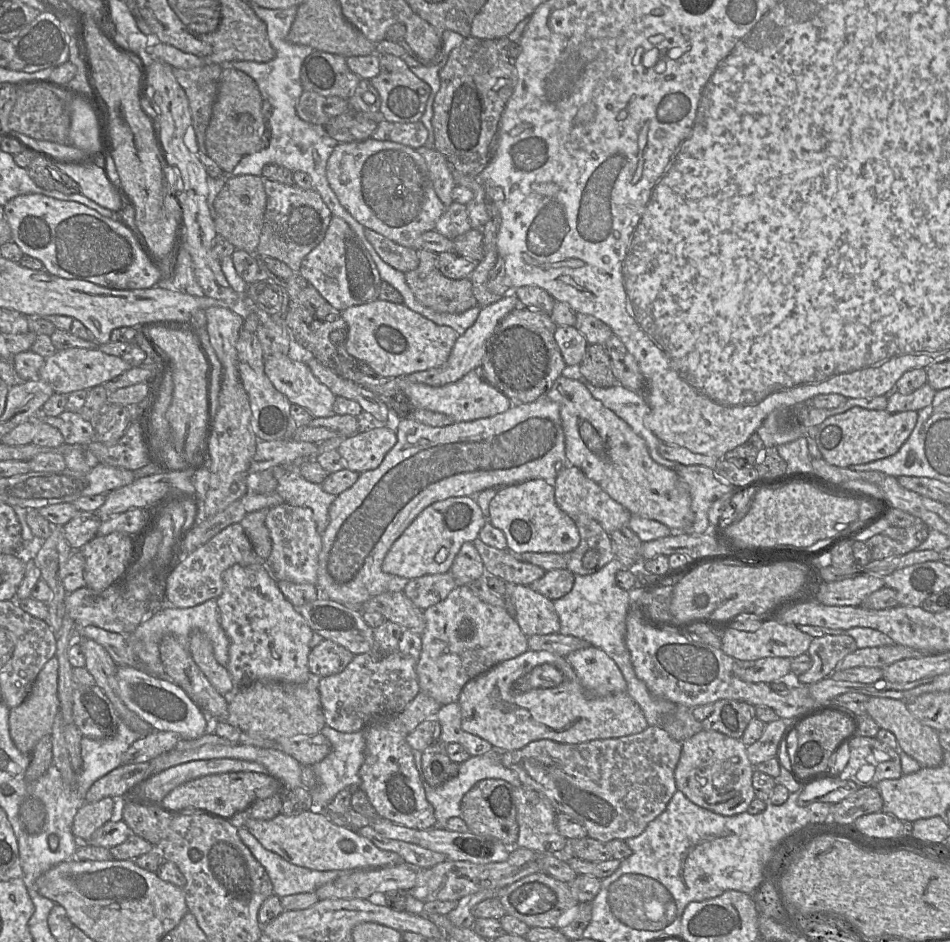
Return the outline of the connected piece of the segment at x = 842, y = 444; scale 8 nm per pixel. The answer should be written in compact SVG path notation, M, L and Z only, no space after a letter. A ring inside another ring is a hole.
M852 407L820 423L814 439L825 461L837 467L848 468L895 454L910 436L917 419L917 411L890 413L887 410Z

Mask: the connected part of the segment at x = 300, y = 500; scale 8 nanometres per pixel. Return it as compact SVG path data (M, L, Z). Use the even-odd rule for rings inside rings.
M292 469L278 478L276 492L288 505L310 508L317 530L322 535L329 523L329 508L335 495L325 492L321 485L304 479L299 469Z

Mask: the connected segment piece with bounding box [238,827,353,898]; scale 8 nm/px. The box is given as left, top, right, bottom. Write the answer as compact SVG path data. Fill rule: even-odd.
M245 827L238 829L238 835L255 859L264 867L278 897L314 892L318 887L334 881L353 871L317 871L294 865L278 854L265 849Z

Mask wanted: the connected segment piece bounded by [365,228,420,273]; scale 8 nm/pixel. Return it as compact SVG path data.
M365 229L365 236L381 259L394 269L407 273L418 267L418 250L399 245L371 229Z

